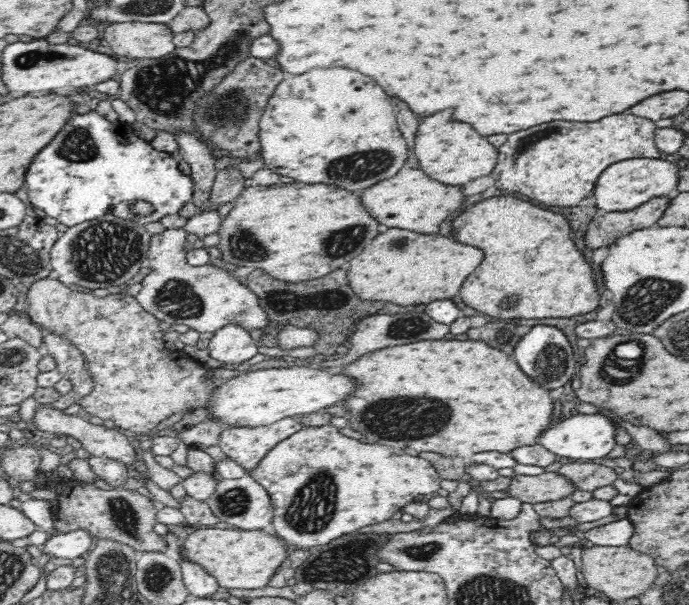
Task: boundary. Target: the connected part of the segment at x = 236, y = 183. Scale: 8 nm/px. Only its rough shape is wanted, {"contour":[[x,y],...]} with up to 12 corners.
{"contour":[[234,167],[217,172],[207,210],[234,201],[244,178]]}

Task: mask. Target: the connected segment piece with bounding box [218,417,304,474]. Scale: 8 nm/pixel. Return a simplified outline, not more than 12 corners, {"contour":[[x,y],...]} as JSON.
{"contour":[[294,417],[258,428],[225,426],[218,444],[249,474],[303,427]]}

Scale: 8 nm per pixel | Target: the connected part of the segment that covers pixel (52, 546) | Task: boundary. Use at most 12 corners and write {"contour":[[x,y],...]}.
{"contour":[[86,531],[48,536],[40,547],[49,558],[86,555]]}

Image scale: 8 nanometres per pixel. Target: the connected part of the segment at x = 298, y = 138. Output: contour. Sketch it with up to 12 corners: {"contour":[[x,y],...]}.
{"contour":[[348,68],[285,74],[265,167],[361,194],[405,166],[392,100]]}

